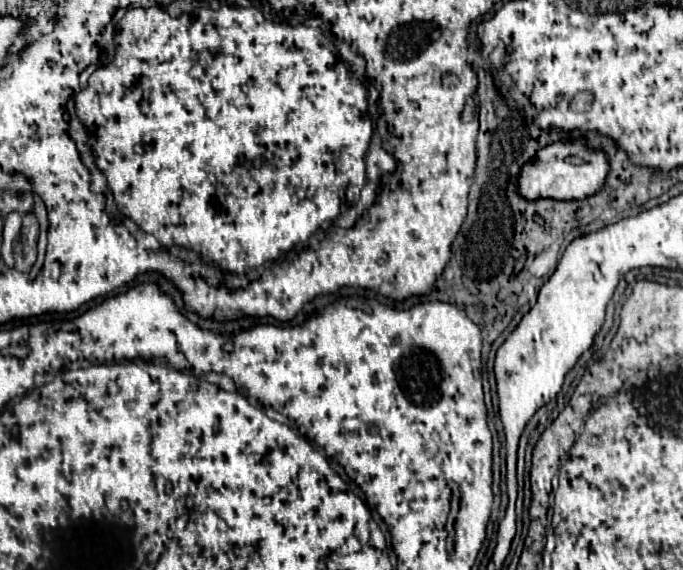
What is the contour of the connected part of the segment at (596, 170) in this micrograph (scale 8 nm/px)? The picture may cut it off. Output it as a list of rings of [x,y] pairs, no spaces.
[[[584,138],[578,140],[558,140],[542,148],[532,162],[522,168],[518,188],[528,200],[554,198],[554,200],[582,200],[598,190],[602,190],[606,176],[610,172],[608,158],[602,150],[592,150],[586,146]]]

